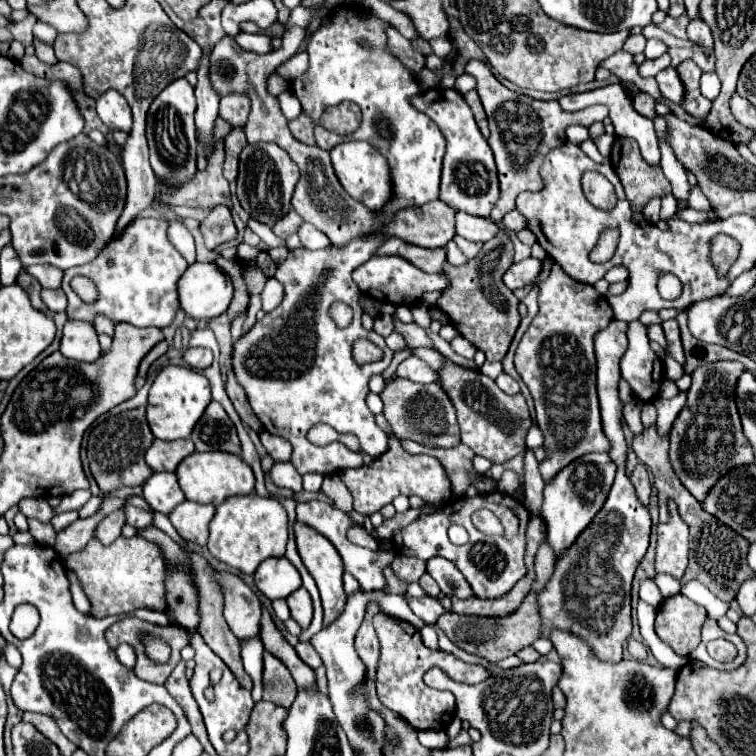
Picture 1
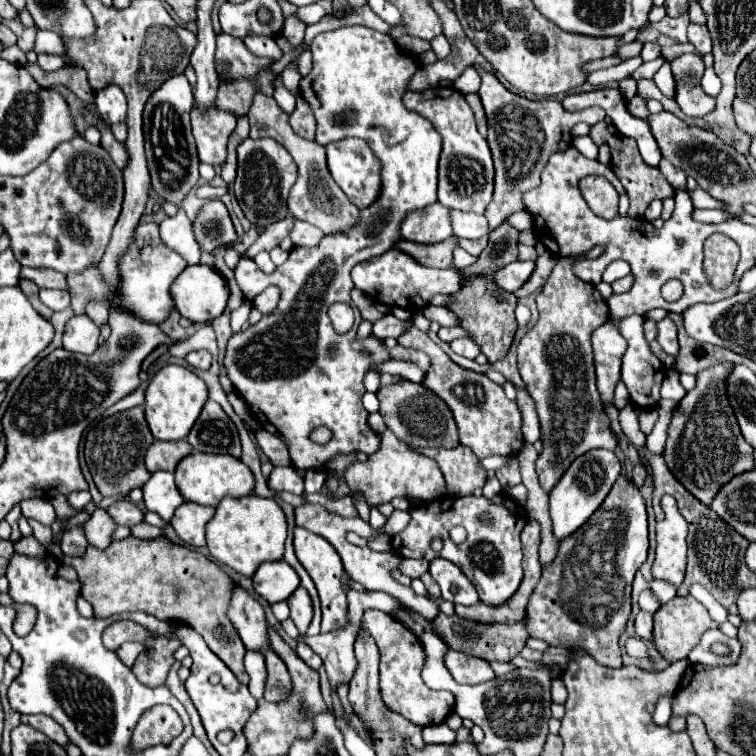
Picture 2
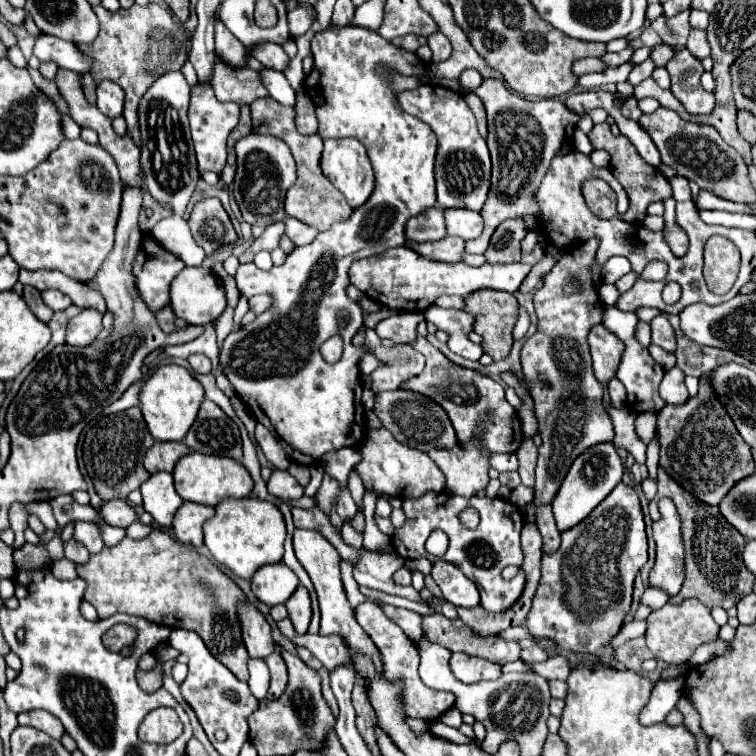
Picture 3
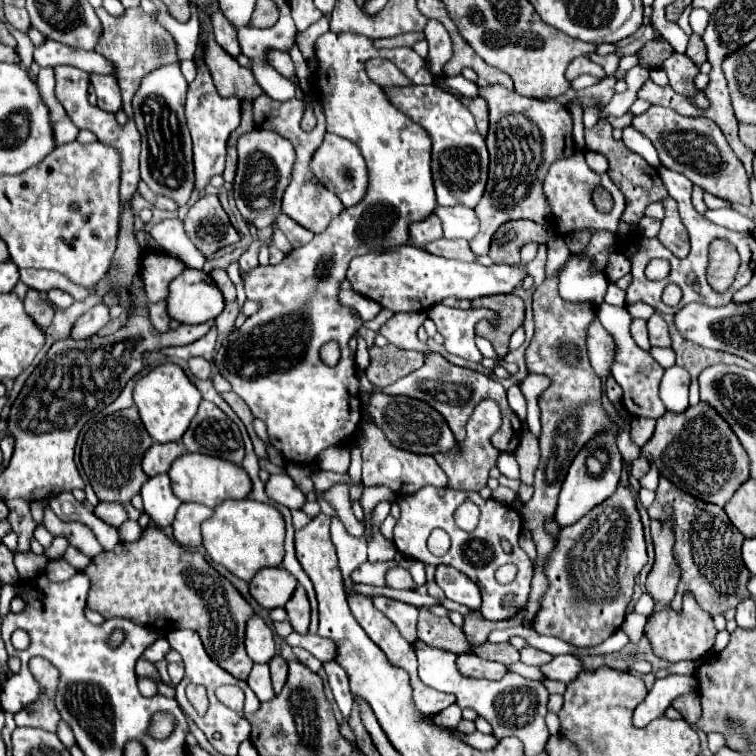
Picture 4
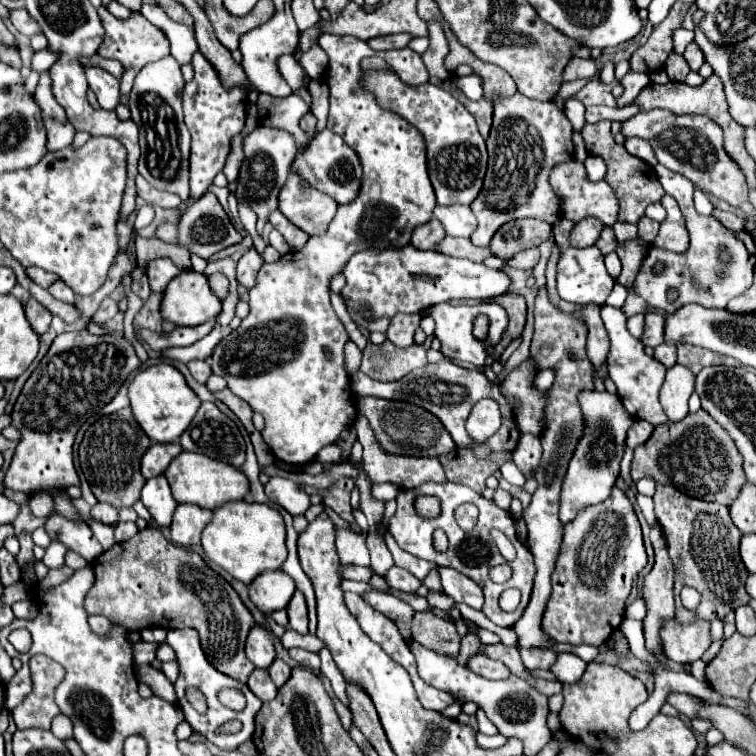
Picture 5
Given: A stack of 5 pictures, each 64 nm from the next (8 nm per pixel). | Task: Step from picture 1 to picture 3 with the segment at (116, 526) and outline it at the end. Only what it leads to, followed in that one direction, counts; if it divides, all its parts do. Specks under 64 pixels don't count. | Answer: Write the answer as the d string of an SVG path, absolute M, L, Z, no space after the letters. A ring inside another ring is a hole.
M74 522L74 536L76 542L84 544L88 548L90 554L98 554L104 550L104 542L100 538L100 532L96 528L96 524L90 522Z

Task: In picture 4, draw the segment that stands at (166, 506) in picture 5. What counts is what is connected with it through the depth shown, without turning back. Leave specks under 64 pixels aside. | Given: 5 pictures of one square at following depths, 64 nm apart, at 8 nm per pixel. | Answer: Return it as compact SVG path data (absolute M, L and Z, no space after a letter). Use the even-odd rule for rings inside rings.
M160 474L154 478L148 478L148 482L142 486L142 500L146 514L156 522L156 526L164 528L170 526L174 520L174 514L178 506L182 504L170 488L168 474Z

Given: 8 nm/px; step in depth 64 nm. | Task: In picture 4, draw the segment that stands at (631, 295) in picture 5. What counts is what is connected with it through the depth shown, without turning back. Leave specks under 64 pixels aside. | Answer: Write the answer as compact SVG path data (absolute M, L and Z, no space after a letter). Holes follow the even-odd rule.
M642 302L632 304L632 306L626 306L626 308L628 308L628 312L630 312L634 318L644 318L644 320L648 320L648 318L654 314L654 310L652 310L648 304Z

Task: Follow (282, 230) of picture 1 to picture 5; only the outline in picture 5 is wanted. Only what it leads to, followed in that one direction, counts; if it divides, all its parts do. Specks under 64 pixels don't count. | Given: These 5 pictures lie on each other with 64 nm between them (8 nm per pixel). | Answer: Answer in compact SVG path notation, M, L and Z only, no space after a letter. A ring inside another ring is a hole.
M248 250L240 258L238 268L236 268L236 280L238 280L238 284L242 284L246 290L254 288L256 274L258 274L258 270L260 270L262 264L264 264L264 260L260 258L260 254L256 250Z

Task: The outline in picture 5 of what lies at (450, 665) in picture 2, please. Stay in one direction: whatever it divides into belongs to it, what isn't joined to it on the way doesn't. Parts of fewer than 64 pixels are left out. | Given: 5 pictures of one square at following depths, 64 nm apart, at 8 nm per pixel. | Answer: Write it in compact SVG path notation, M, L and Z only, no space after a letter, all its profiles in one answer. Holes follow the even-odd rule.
M476 654L472 656L472 660L468 660L468 668L488 680L502 680L502 678L508 678L510 676L510 670L498 662L498 660L492 660L484 654Z

